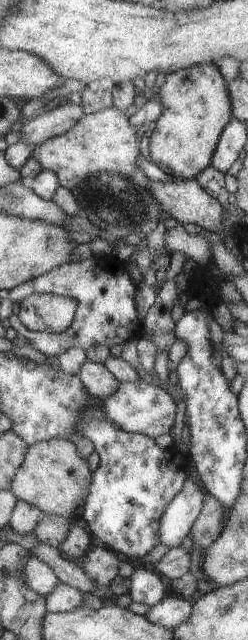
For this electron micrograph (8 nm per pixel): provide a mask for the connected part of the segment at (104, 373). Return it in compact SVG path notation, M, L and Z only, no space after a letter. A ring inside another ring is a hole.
M88 359L80 367L77 376L92 398L107 398L120 385L114 374L103 363L97 364Z

